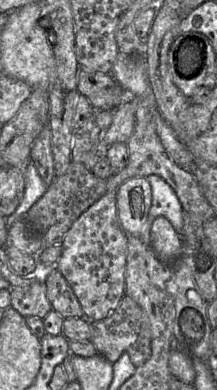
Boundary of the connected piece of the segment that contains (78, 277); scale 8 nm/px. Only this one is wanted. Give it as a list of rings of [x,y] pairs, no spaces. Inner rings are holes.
[[[116,190],[107,192],[73,222],[61,247],[55,267],[76,295],[84,318],[89,321],[106,318],[125,295],[128,234],[119,223]]]

